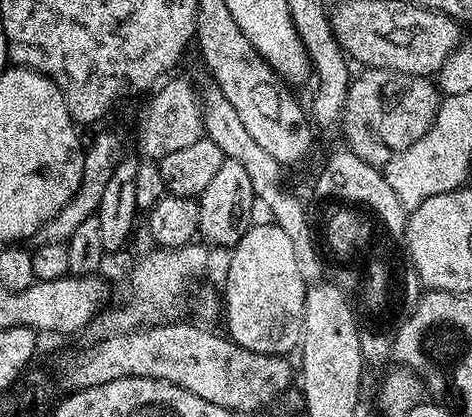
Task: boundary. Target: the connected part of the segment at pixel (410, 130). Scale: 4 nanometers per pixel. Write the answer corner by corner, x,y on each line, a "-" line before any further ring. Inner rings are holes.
369,67
361,70
362,74
355,76
351,80
348,91
346,92
346,102
342,108
342,120
340,130
345,148
351,153
360,155
364,163
385,166
394,154
412,147
420,135
424,135
432,127
432,123
438,114
440,104
440,90
430,77
417,77
404,71
395,69
372,69

